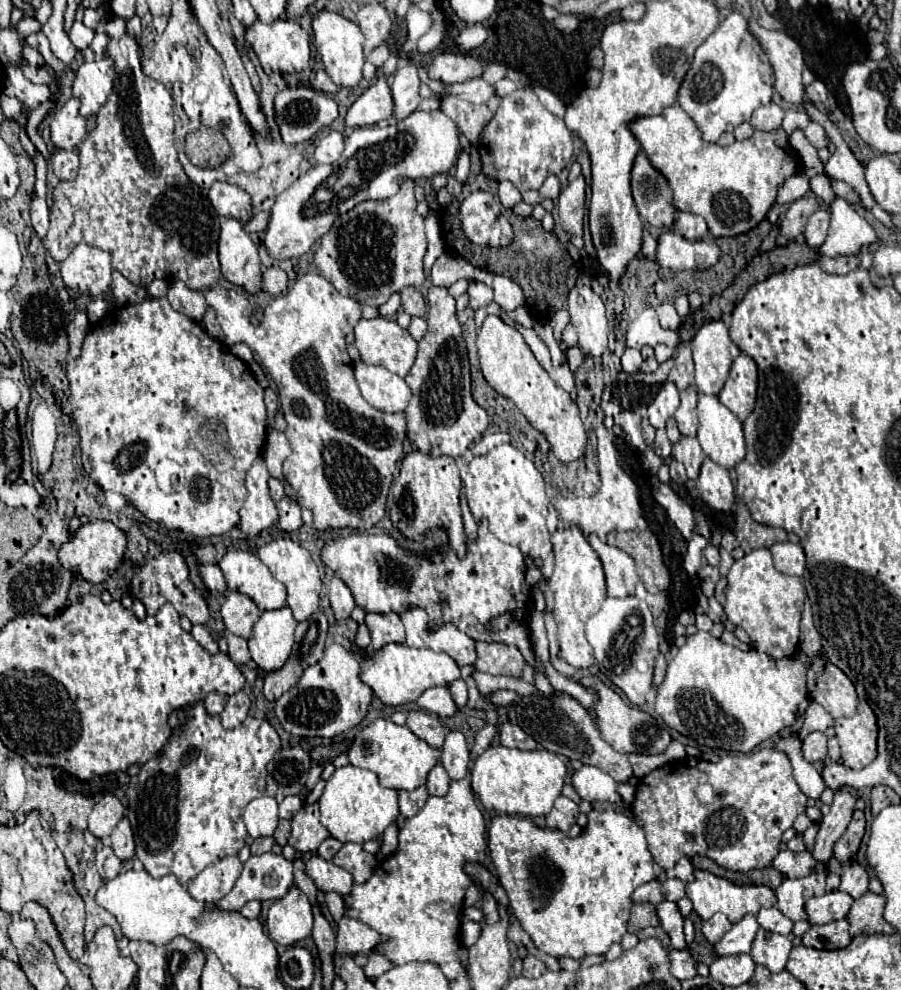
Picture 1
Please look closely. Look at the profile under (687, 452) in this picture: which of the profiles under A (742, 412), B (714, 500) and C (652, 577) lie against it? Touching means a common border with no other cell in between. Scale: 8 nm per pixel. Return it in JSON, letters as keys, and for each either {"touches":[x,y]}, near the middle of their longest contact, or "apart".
{"A":"apart","B":{"touches":[700,468]},"C":"apart"}

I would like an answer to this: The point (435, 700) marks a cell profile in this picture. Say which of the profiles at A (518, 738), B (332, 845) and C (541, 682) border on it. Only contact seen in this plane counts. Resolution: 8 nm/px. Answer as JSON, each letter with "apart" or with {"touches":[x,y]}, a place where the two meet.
{"A":"apart","B":"apart","C":"apart"}

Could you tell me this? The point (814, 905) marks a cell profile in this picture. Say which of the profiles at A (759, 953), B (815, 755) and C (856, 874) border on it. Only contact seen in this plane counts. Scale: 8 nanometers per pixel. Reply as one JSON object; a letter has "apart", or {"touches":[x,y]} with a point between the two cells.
{"A":"apart","B":"apart","C":{"touches":[847,893]}}

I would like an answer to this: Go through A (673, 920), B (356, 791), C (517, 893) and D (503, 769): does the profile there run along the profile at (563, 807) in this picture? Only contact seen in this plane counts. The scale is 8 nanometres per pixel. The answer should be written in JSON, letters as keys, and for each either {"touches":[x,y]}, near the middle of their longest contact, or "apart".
{"A":"apart","B":"apart","C":{"touches":[554,829]},"D":{"touches":[552,806]}}

